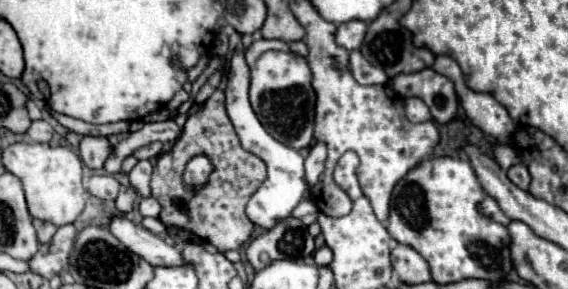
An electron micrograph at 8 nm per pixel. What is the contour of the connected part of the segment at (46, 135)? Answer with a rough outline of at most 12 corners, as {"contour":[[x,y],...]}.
{"contour":[[34,120],[28,136],[34,142],[50,142],[52,126],[44,120]]}

